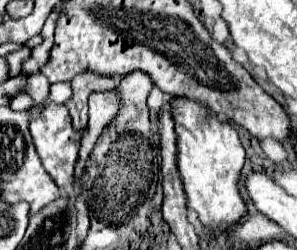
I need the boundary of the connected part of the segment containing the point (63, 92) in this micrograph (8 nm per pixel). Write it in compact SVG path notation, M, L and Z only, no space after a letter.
M57 82L51 86L51 94L49 94L49 100L55 100L55 102L63 102L63 100L69 100L73 94L71 94L71 82Z

